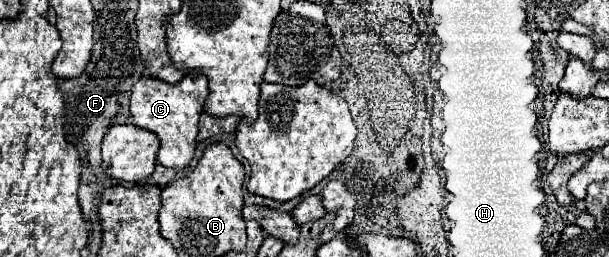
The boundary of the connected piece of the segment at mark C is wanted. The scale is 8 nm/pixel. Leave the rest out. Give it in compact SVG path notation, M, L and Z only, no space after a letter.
M188 73L176 85L168 85L160 79L140 77L136 87L132 89L130 115L134 125L146 131L152 131L160 139L158 163L172 169L184 169L194 159L196 135L198 135L198 119L202 113L202 105L208 97L208 81L202 73Z

